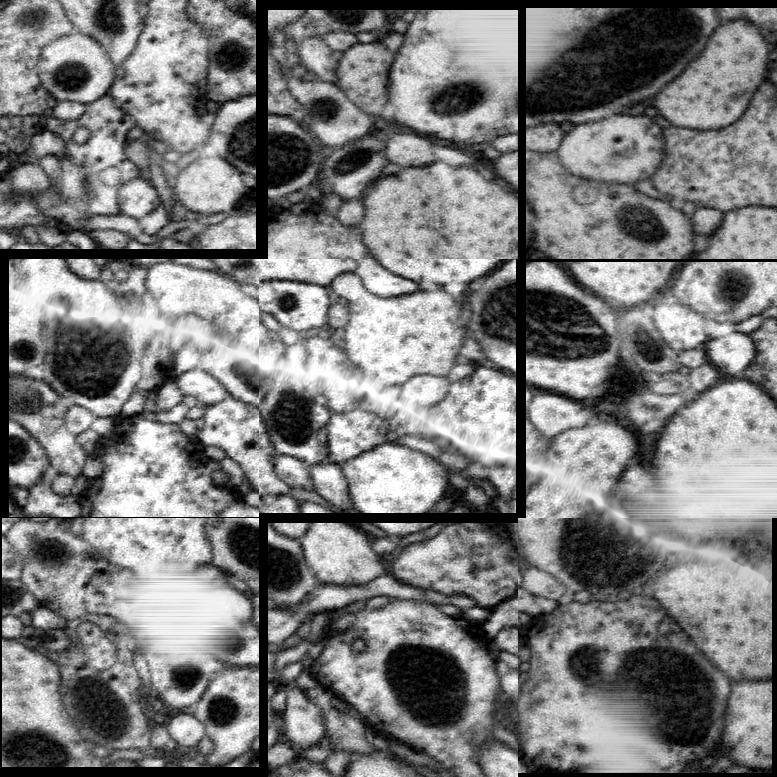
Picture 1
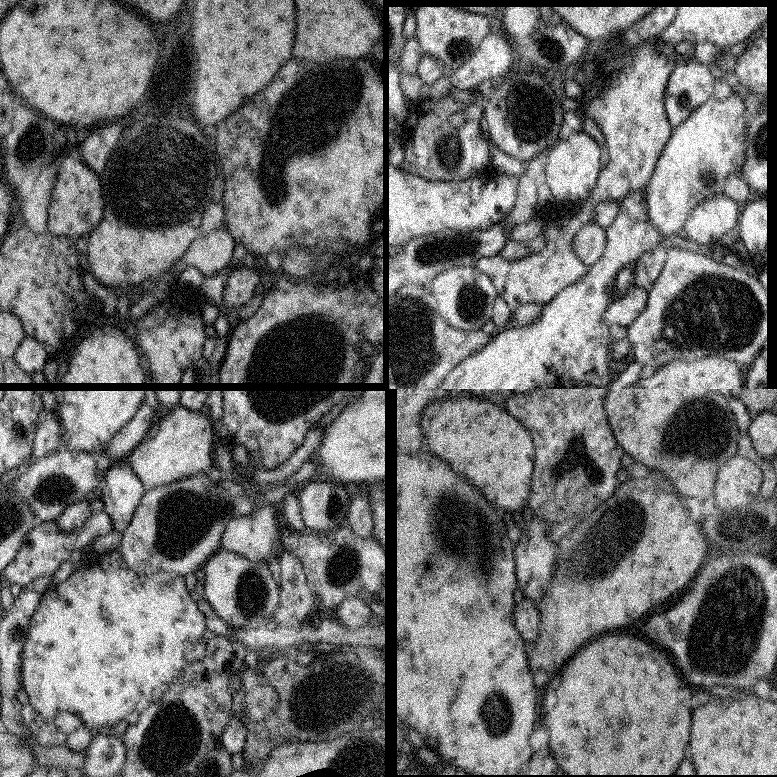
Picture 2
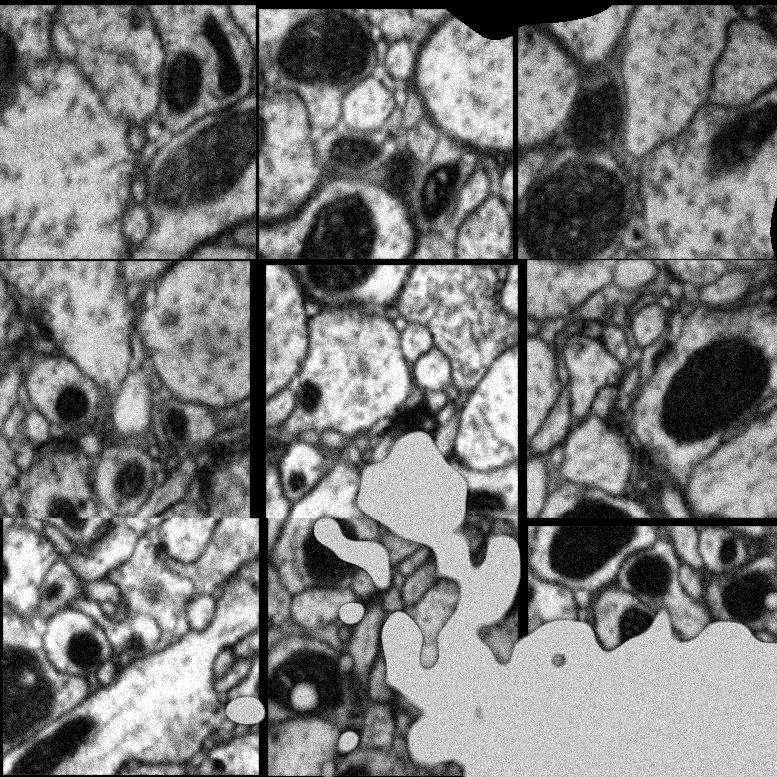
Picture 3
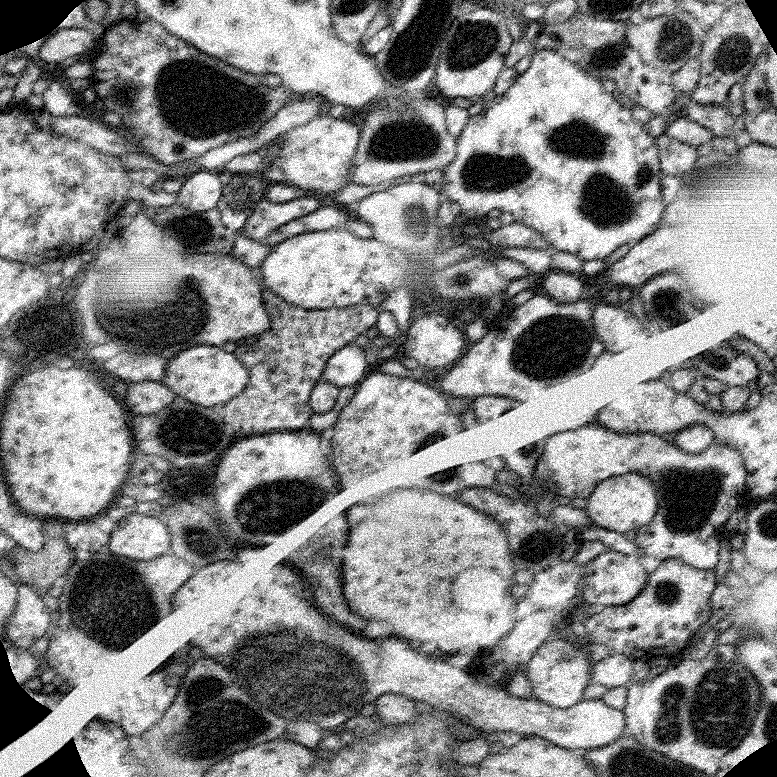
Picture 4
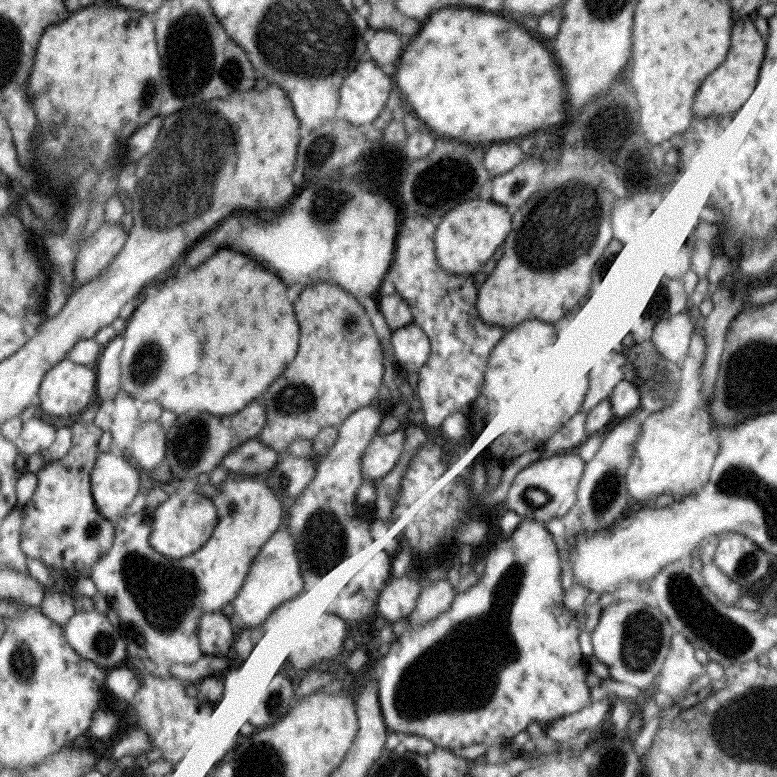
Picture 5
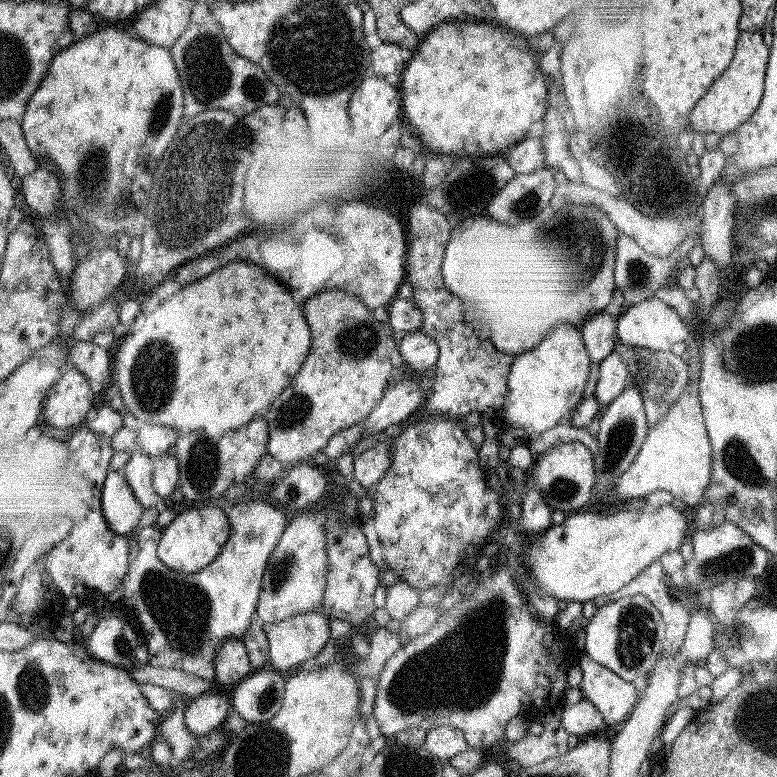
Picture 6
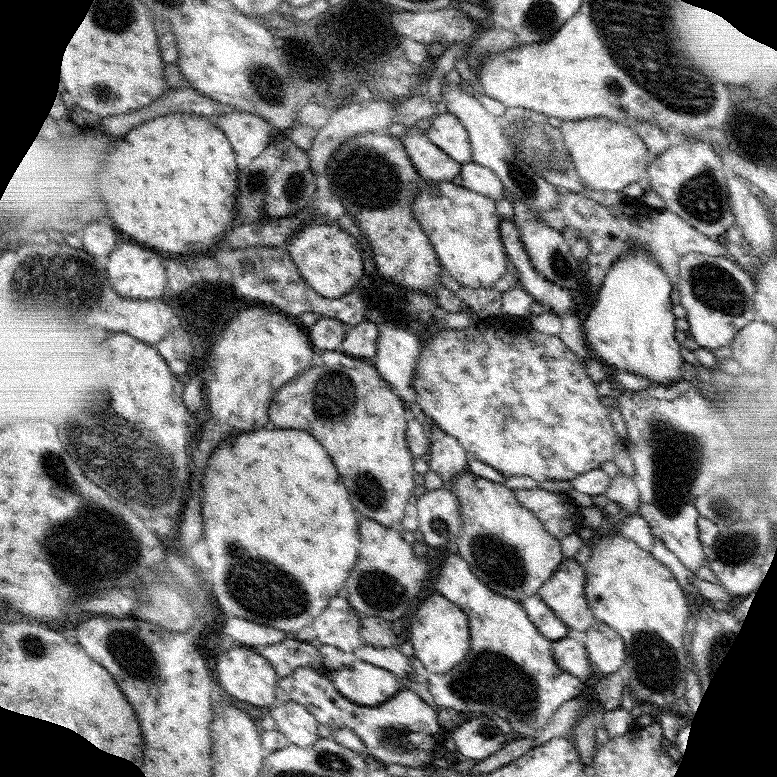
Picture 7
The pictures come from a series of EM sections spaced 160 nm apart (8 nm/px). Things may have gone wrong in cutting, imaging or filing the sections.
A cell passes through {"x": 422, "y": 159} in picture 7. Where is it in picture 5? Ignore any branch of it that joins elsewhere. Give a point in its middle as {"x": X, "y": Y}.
{"x": 606, "y": 368}

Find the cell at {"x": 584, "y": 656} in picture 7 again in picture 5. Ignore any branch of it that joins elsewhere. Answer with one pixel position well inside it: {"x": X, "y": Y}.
{"x": 217, "y": 633}

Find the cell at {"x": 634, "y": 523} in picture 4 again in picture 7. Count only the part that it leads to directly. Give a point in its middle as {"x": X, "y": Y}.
{"x": 441, "y": 637}

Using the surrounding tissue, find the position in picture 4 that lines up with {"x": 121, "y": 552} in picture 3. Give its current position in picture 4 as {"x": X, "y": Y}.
{"x": 678, "y": 554}

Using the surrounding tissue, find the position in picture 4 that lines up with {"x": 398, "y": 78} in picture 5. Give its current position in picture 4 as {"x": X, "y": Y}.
{"x": 111, "y": 514}

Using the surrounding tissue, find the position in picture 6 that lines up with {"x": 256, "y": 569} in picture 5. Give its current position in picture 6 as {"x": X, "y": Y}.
{"x": 264, "y": 576}

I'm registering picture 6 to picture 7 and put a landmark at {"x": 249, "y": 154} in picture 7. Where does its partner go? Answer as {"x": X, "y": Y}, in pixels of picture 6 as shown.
{"x": 527, "y": 154}

